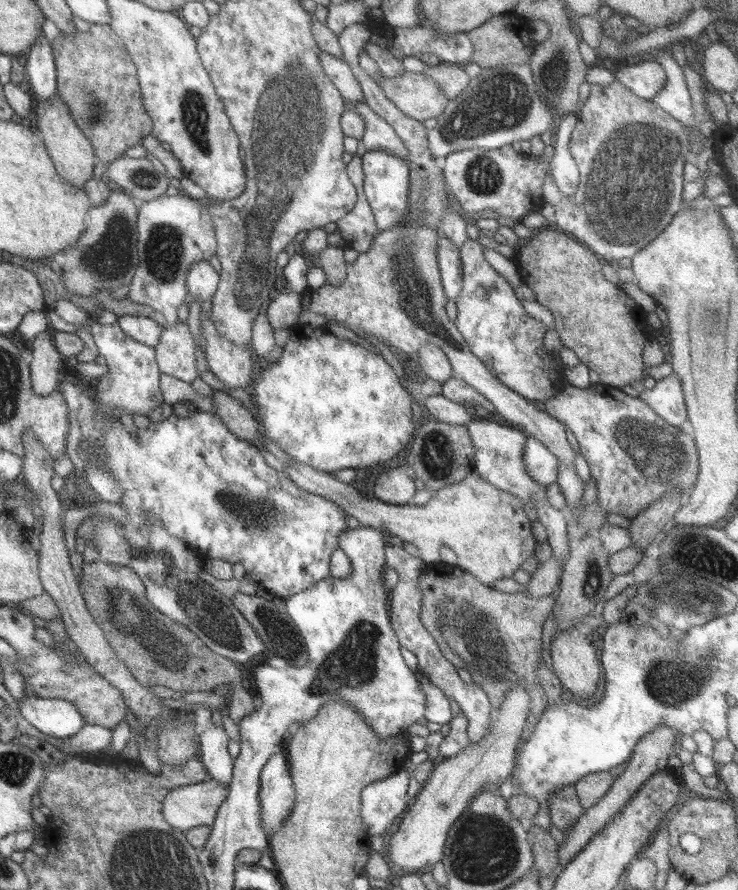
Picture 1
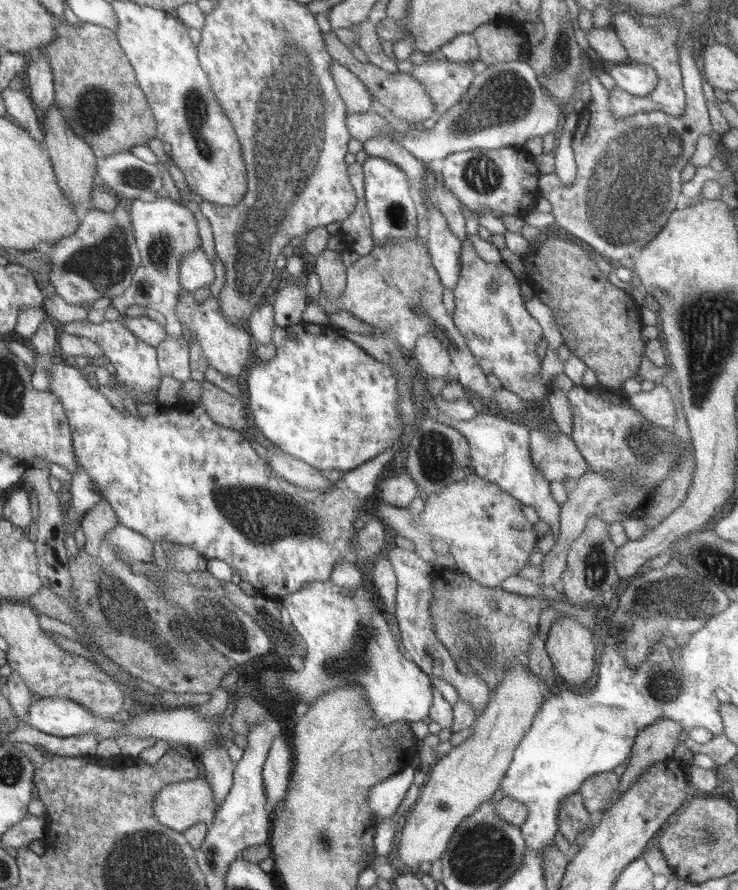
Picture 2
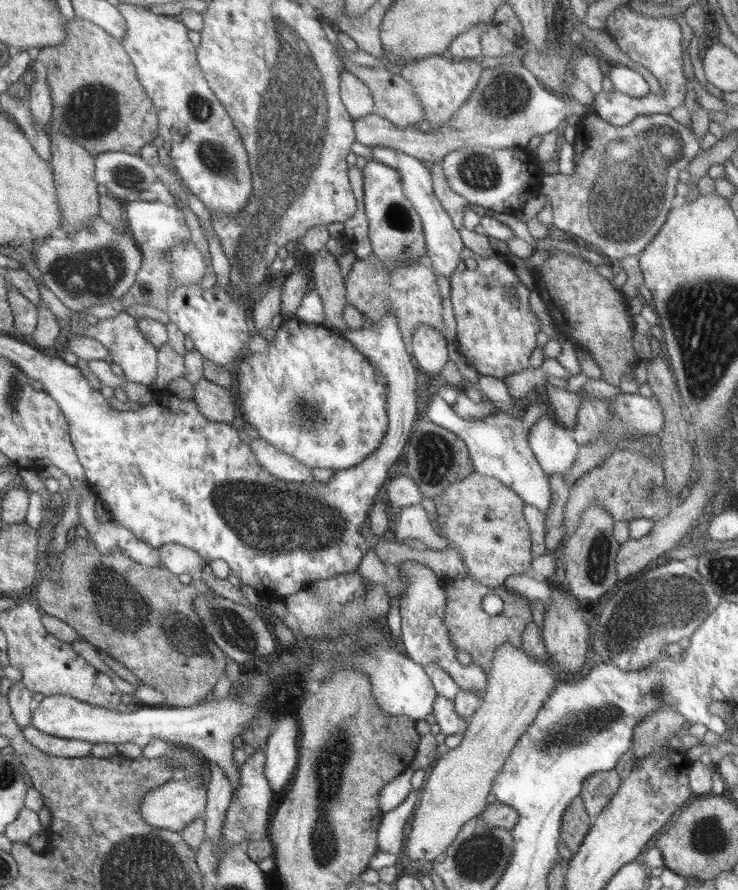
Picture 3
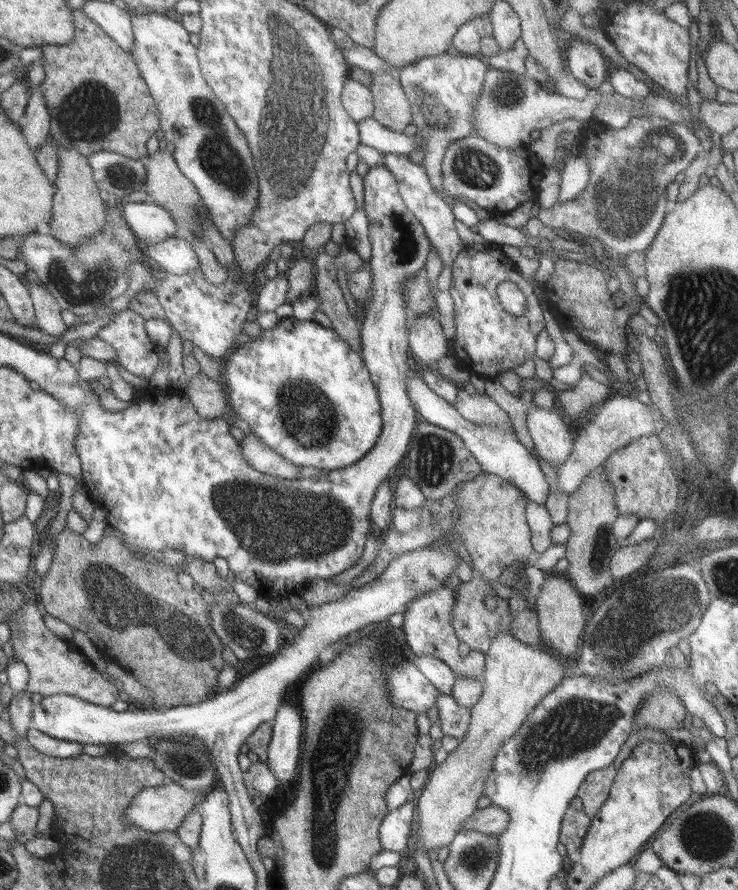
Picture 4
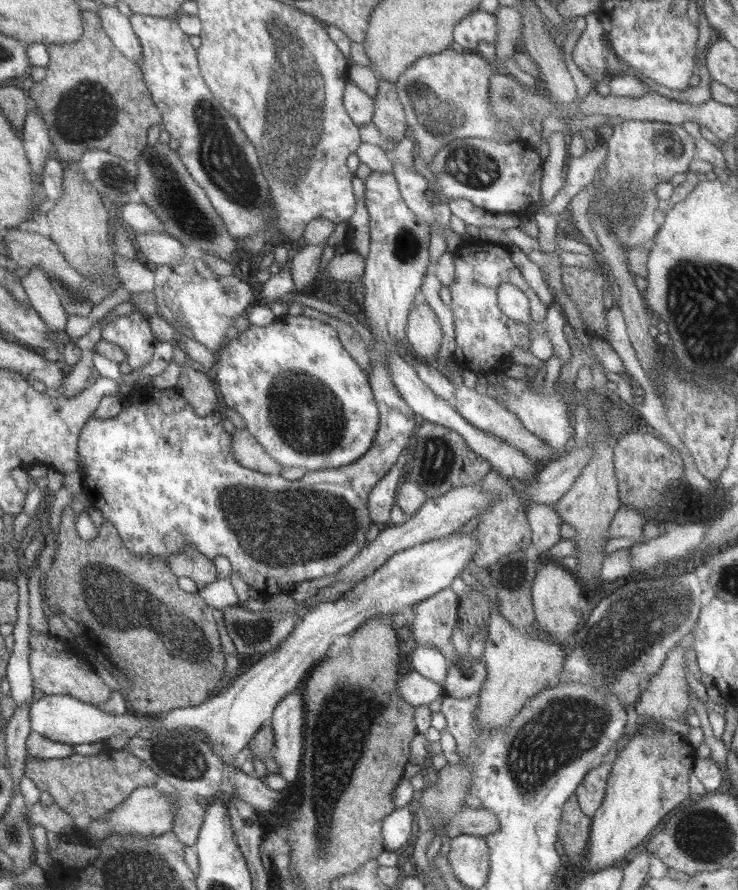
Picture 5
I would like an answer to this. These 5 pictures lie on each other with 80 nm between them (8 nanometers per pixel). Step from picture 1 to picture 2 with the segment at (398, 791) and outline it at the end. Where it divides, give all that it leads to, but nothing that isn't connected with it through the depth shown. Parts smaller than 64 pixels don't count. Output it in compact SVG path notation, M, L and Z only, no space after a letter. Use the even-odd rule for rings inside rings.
M412 764L382 782L372 786L368 792L368 807L373 812L376 825L385 818L393 816L402 805L408 790L413 786L414 773L417 771Z

